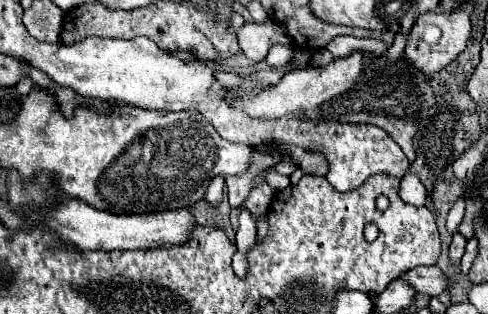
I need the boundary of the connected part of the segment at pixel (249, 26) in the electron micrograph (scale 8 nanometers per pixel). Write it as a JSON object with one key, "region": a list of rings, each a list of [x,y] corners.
{"region":[[[271,19],[263,23],[245,23],[237,31],[237,41],[241,53],[253,63],[261,63],[267,57],[267,51],[277,43],[291,45],[287,31]]]}

